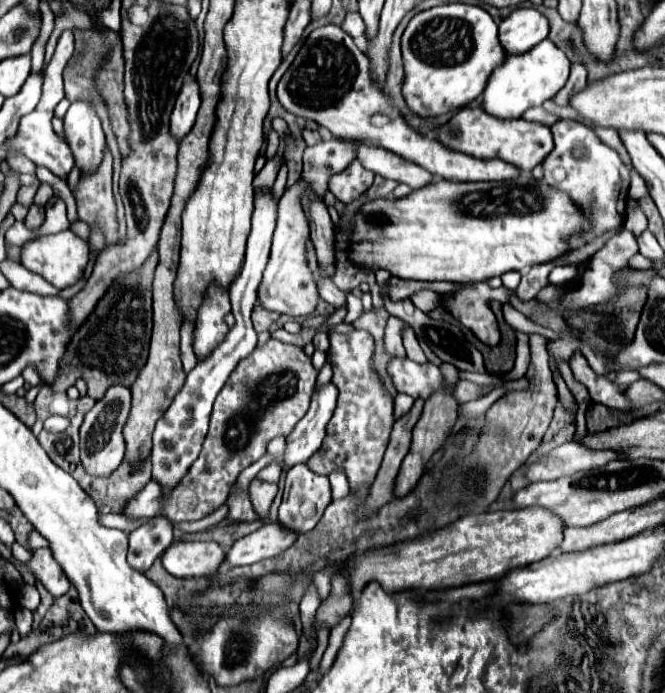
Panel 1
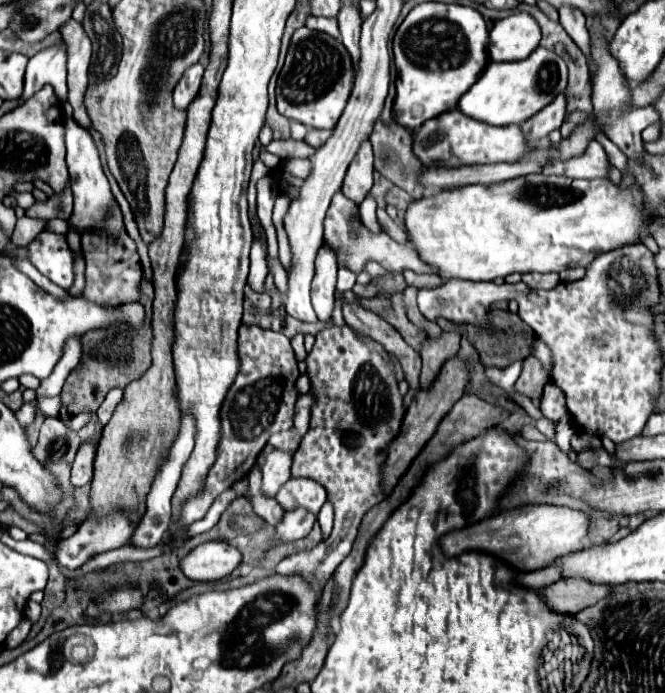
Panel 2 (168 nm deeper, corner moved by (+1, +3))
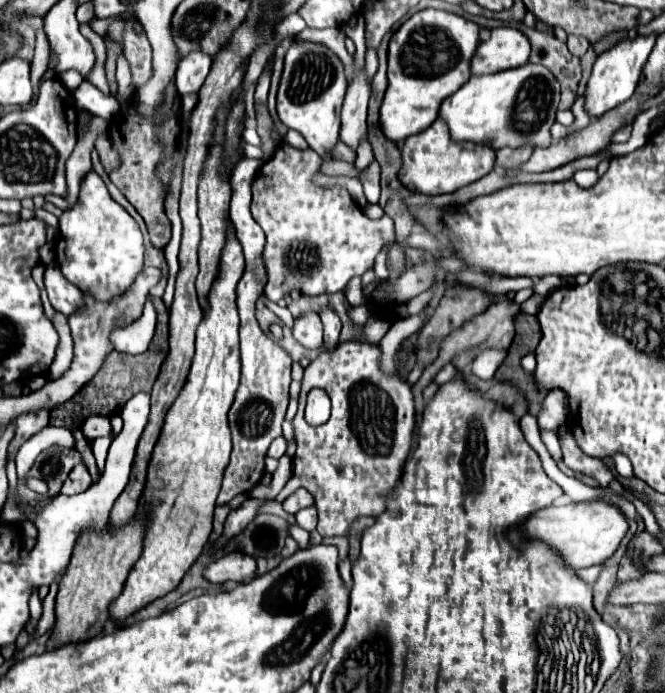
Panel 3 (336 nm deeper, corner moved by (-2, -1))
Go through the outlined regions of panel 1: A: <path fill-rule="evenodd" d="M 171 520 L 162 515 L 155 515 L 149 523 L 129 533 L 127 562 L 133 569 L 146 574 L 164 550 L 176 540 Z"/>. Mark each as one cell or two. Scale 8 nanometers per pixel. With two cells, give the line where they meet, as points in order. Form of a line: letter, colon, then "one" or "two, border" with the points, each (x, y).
A: one

